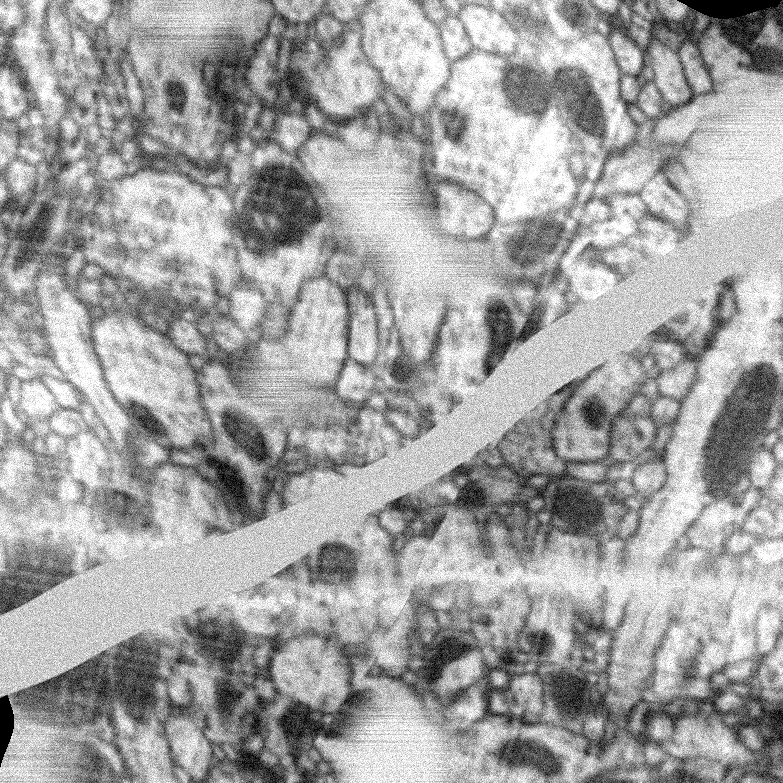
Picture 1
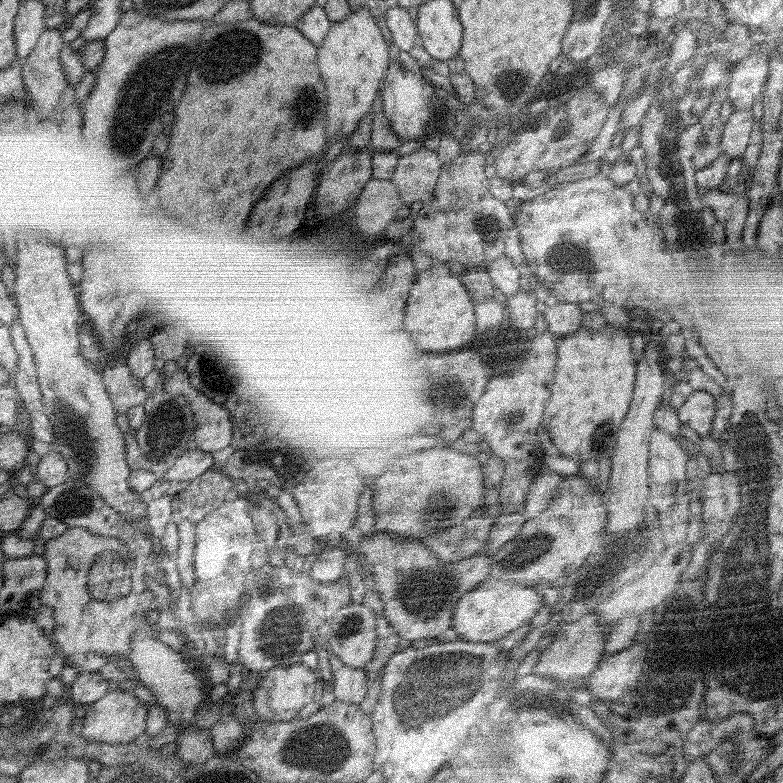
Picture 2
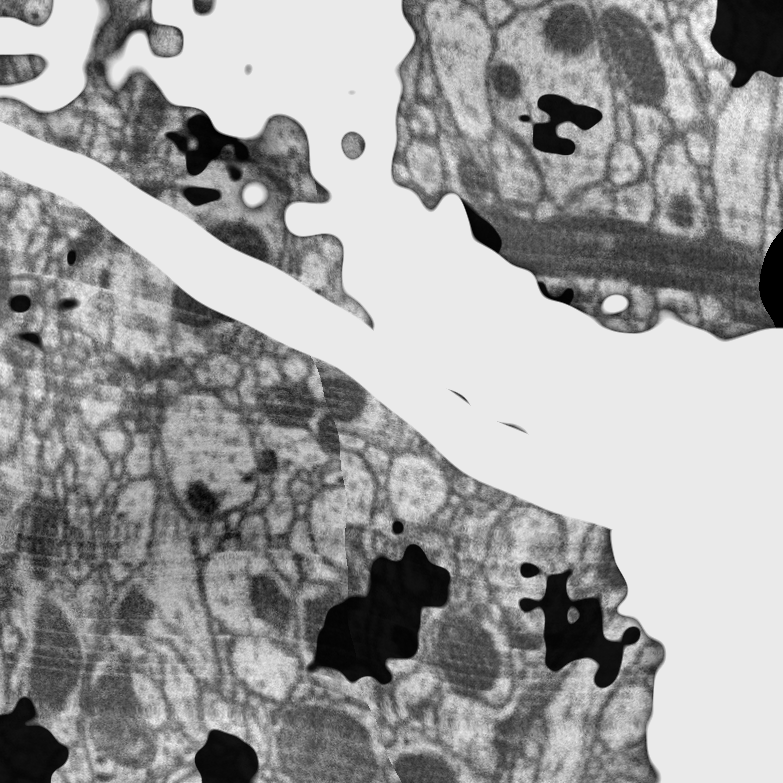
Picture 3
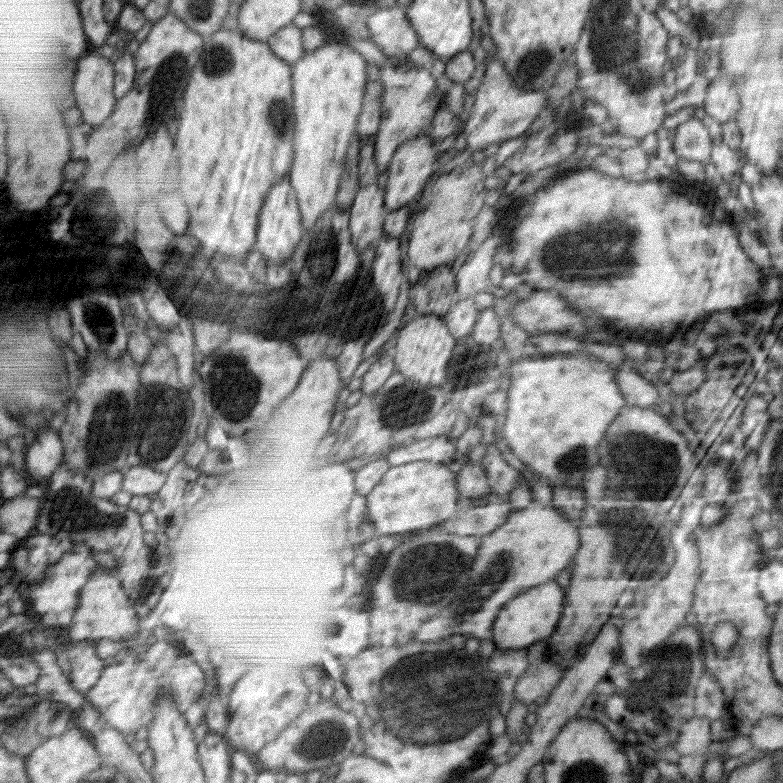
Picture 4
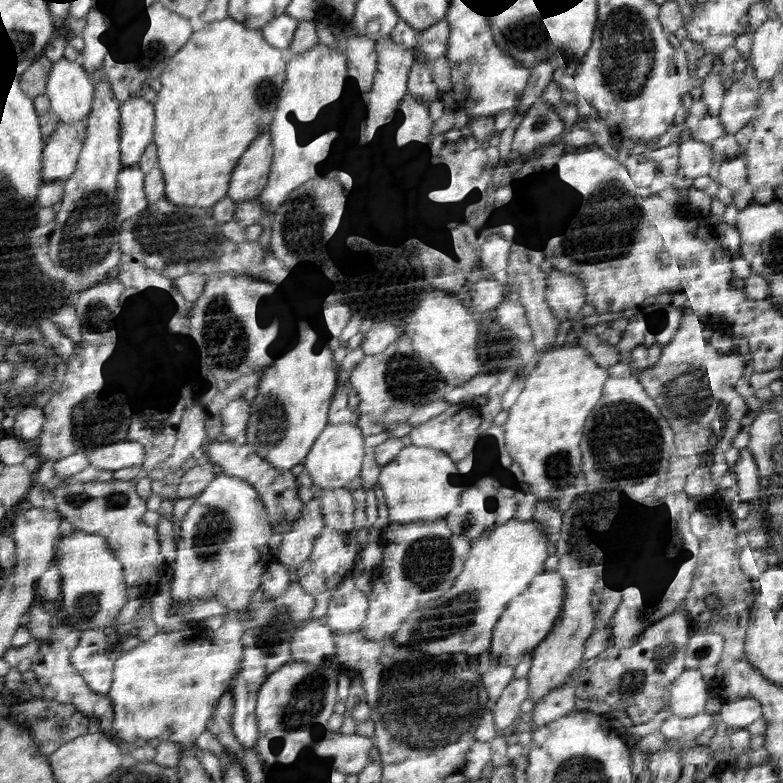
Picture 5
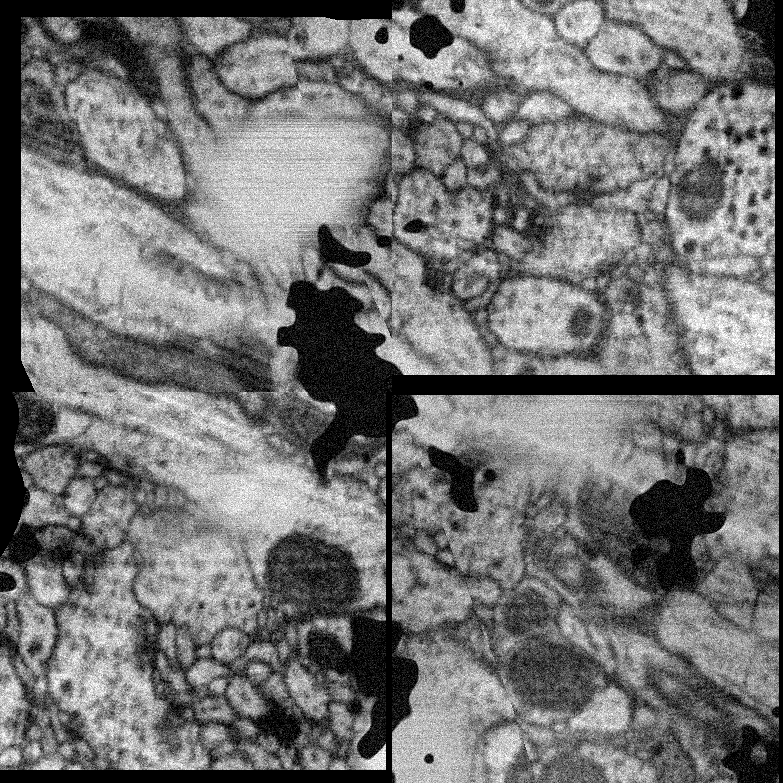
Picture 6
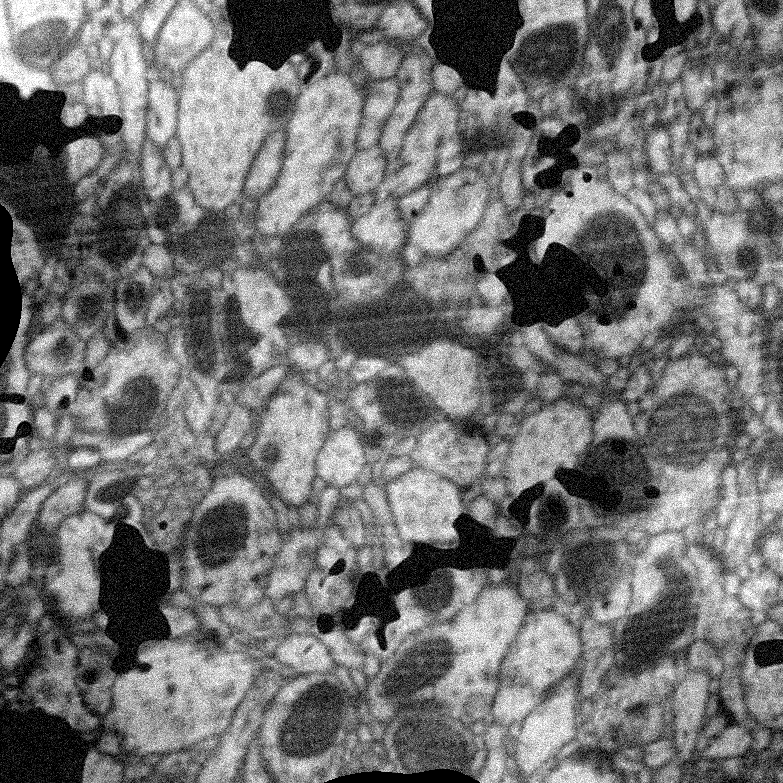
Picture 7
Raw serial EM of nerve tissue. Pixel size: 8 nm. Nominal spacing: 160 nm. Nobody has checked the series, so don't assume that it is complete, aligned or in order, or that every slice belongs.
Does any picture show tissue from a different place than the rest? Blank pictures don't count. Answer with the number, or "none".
6

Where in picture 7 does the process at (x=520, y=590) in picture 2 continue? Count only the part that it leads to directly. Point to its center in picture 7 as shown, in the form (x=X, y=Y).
(x=545, y=649)

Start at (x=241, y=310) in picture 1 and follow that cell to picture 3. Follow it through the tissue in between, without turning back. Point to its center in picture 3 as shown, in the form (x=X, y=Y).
(x=314, y=274)

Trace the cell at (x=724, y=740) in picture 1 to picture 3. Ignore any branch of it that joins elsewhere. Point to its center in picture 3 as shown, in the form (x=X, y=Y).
(x=629, y=718)

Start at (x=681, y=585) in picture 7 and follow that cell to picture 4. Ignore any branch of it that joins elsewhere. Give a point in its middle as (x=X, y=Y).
(x=668, y=603)

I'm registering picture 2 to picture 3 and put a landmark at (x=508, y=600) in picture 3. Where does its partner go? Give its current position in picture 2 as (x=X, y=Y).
(x=236, y=584)

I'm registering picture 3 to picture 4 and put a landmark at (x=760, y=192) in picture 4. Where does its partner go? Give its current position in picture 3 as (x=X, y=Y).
(x=33, y=223)

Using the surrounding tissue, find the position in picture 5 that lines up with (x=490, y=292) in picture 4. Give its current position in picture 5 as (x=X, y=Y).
(x=516, y=276)

